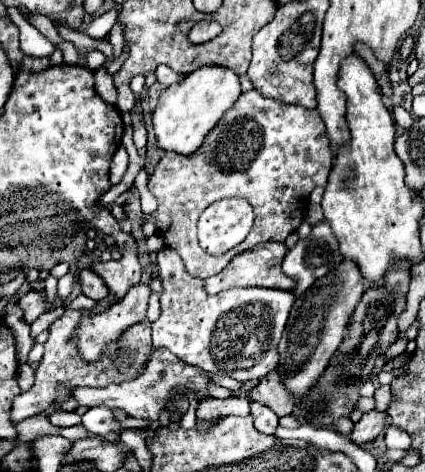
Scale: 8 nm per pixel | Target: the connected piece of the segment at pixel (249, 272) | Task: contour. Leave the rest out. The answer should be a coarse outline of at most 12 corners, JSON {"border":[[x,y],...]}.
{"border":[[284,243],[238,253],[204,279],[216,295],[234,287],[292,289],[282,273]]}

